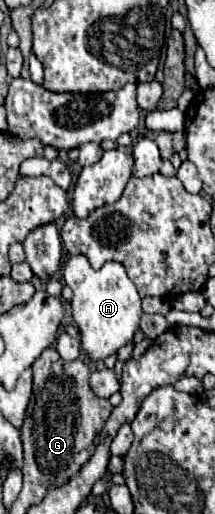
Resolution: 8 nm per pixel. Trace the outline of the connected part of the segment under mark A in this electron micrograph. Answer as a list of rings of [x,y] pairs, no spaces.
[[[72,256],[62,270],[64,282],[74,292],[72,316],[80,330],[82,350],[92,360],[104,360],[116,354],[122,346],[132,342],[134,332],[140,326],[142,306],[136,286],[126,276],[126,270],[118,262],[106,262],[100,270],[94,270],[84,256]]]

